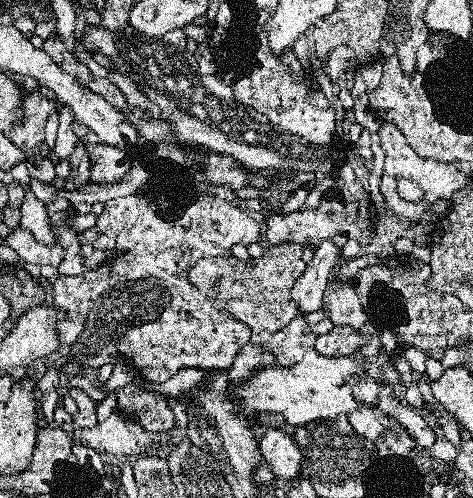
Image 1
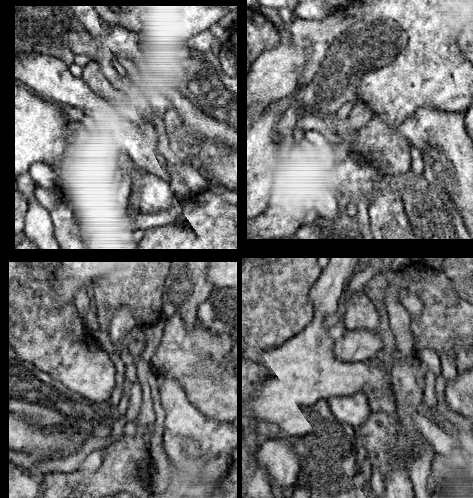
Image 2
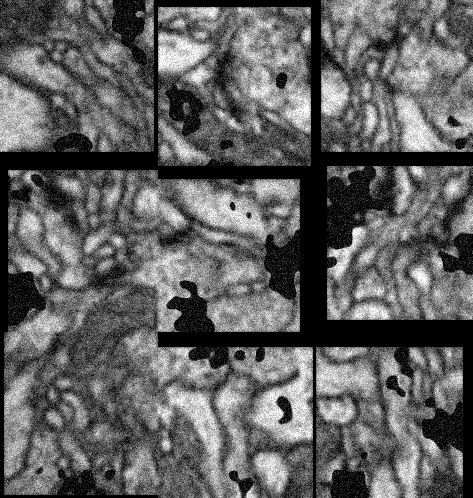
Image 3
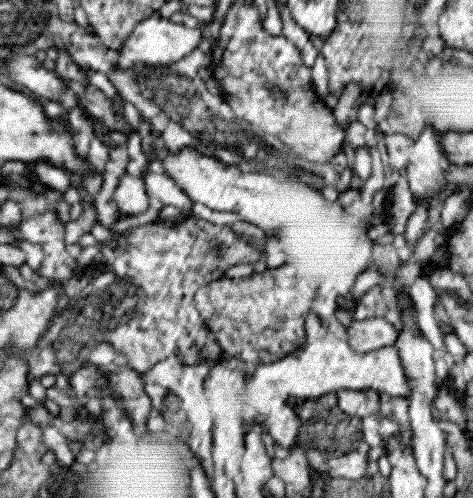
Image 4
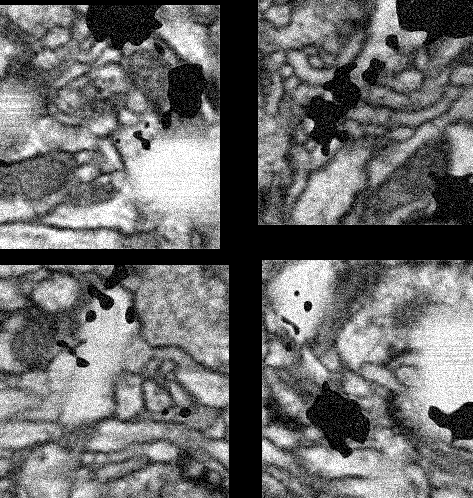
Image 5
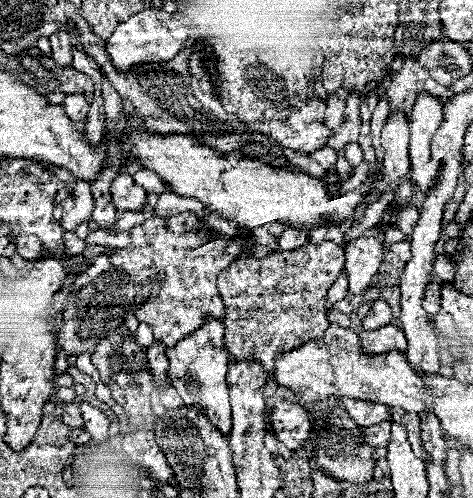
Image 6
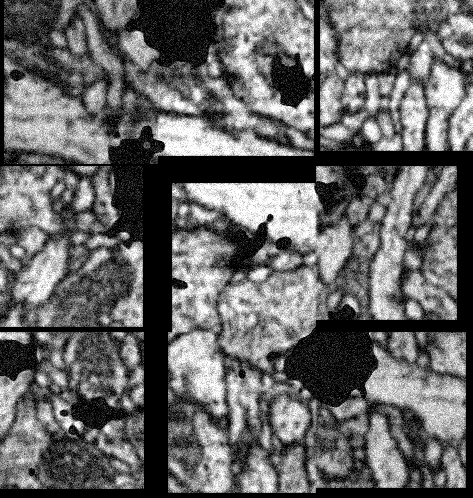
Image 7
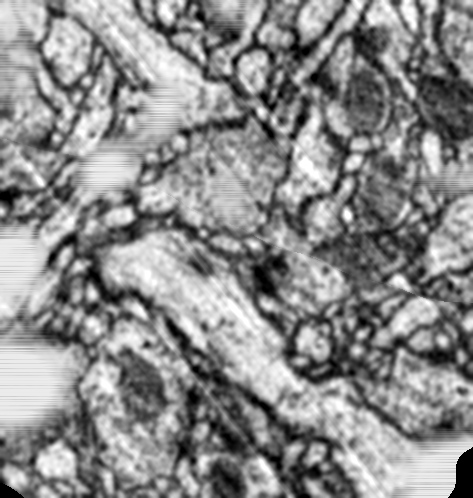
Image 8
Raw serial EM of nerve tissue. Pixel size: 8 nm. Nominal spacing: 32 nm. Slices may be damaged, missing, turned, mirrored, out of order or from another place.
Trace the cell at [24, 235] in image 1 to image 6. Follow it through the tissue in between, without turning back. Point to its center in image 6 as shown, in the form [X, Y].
[2, 247]

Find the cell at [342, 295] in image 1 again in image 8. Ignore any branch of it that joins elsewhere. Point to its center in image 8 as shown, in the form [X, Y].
[134, 120]

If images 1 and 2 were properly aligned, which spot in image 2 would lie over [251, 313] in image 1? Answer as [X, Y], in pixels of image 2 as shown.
[266, 319]

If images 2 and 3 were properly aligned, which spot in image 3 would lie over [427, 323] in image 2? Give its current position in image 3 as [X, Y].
[435, 295]

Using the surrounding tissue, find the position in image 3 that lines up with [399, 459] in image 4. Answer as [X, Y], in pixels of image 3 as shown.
[377, 467]

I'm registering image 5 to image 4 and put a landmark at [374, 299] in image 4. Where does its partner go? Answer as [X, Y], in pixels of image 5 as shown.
[162, 401]

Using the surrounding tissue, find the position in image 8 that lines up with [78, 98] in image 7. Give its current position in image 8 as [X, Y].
[334, 458]

